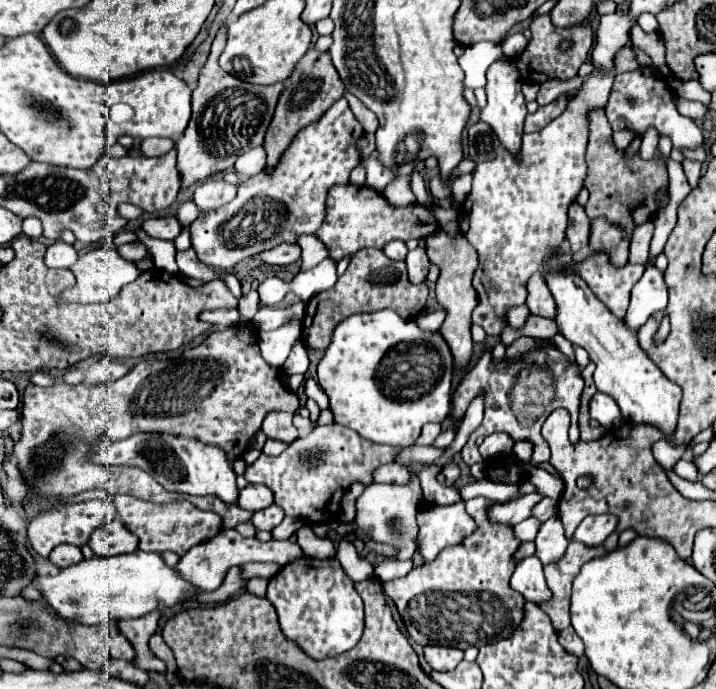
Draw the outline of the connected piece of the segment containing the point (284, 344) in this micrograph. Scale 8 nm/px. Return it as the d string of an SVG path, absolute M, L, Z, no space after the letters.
M290 321L268 333L258 333L258 347L262 351L264 361L274 369L282 369L294 341L300 337L300 333L302 333L302 325L298 321Z

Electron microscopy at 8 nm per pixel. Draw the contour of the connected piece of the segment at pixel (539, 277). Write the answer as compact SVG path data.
M538 271L528 281L528 299L526 305L530 307L532 315L554 319L556 317L556 301L548 291L548 283L544 283L544 271Z

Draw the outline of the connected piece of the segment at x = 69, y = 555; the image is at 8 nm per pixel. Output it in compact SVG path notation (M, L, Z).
M60 545L60 547L54 547L52 549L52 555L50 555L50 561L56 565L56 567L70 567L74 563L80 563L84 557L82 557L82 551L80 547L76 545Z

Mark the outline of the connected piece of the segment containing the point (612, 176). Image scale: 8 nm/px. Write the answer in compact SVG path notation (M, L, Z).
M594 111L590 119L590 141L586 151L586 187L590 191L590 199L586 203L586 213L590 219L604 217L610 223L618 223L622 229L632 233L636 225L642 225L656 215L658 205L654 193L660 187L668 185L666 167L656 159L642 161L638 155L634 159L624 159L624 153L612 145L612 129L606 121L604 111Z

